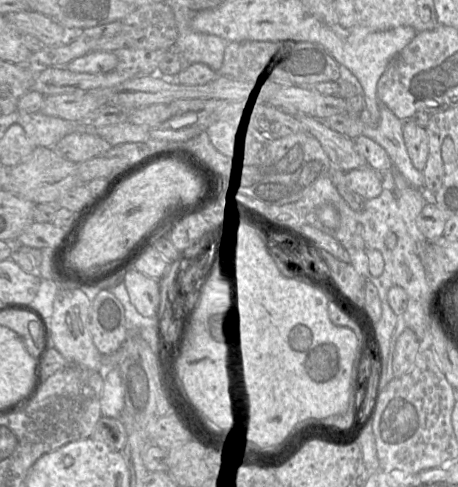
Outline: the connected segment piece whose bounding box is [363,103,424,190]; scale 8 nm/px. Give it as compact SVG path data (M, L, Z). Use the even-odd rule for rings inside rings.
M380 103L380 122L377 127L366 126L363 136L369 137L382 146L389 155L394 169L401 174L406 181L423 190L424 178L412 164L403 139L403 121Z

